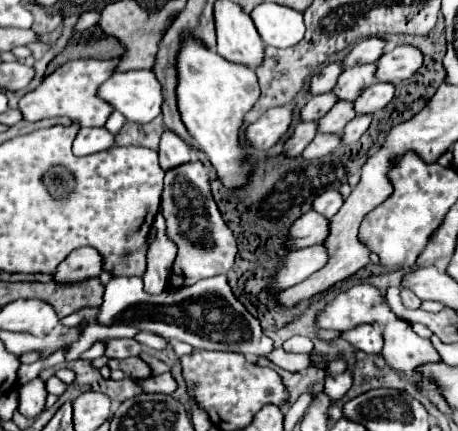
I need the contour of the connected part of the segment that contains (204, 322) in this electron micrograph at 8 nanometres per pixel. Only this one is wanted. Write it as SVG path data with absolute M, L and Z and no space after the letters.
M225 275L201 279L191 287L181 287L161 295L145 293L141 277L111 279L105 289L97 321L103 325L131 325L165 339L189 343L195 349L223 349L247 357L263 357L273 351L273 341L263 333L259 321L235 299Z

